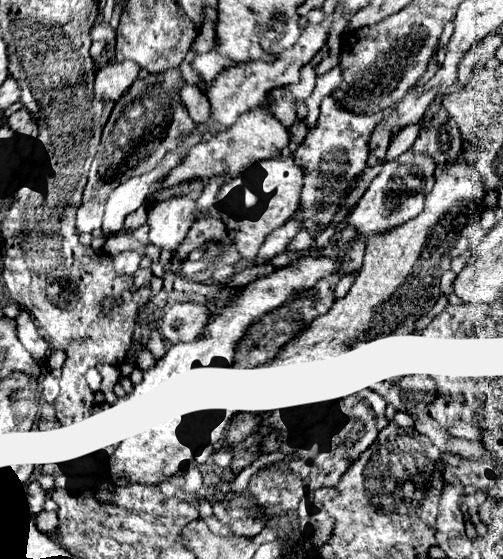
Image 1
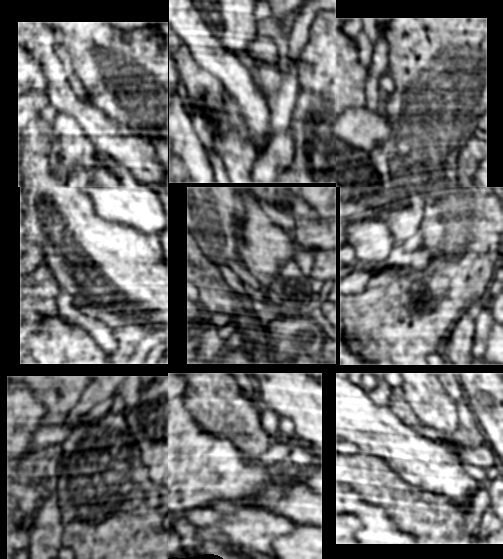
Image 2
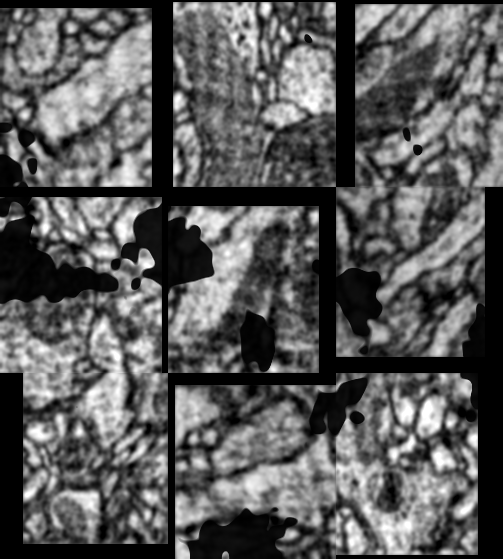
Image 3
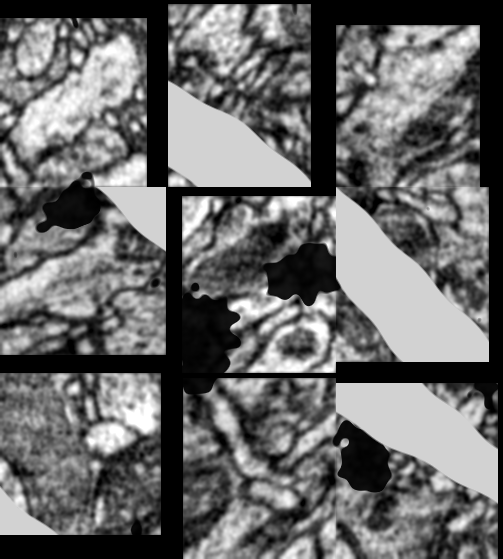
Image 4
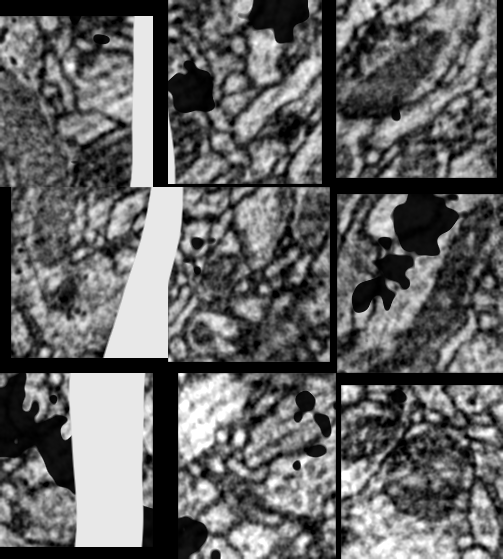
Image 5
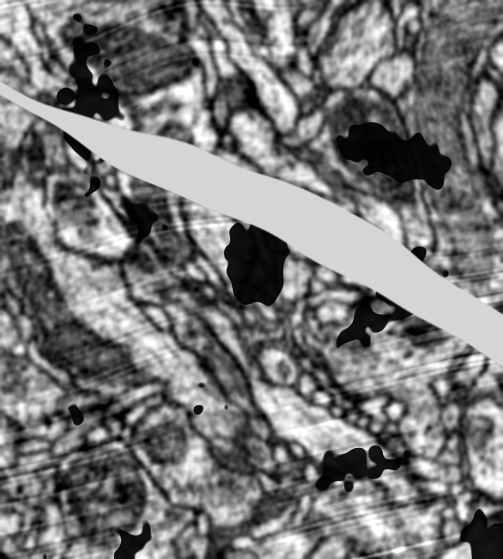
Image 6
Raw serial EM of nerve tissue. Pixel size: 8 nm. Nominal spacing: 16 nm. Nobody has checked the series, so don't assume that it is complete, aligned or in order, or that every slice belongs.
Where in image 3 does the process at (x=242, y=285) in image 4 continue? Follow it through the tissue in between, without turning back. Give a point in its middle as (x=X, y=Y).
(x=391, y=83)

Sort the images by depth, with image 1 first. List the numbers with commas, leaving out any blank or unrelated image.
1, 6, 5, 2, 3, 4

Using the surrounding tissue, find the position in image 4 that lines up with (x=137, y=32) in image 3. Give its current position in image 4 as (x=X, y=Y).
(x=99, y=52)

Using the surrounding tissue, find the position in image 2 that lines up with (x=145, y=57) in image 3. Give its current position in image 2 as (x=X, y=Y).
(x=347, y=413)

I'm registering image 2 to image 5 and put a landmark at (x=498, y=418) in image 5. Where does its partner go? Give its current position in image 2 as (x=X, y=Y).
(x=32, y=419)

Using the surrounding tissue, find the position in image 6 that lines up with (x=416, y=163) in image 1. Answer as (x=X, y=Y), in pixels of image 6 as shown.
(x=64, y=182)

